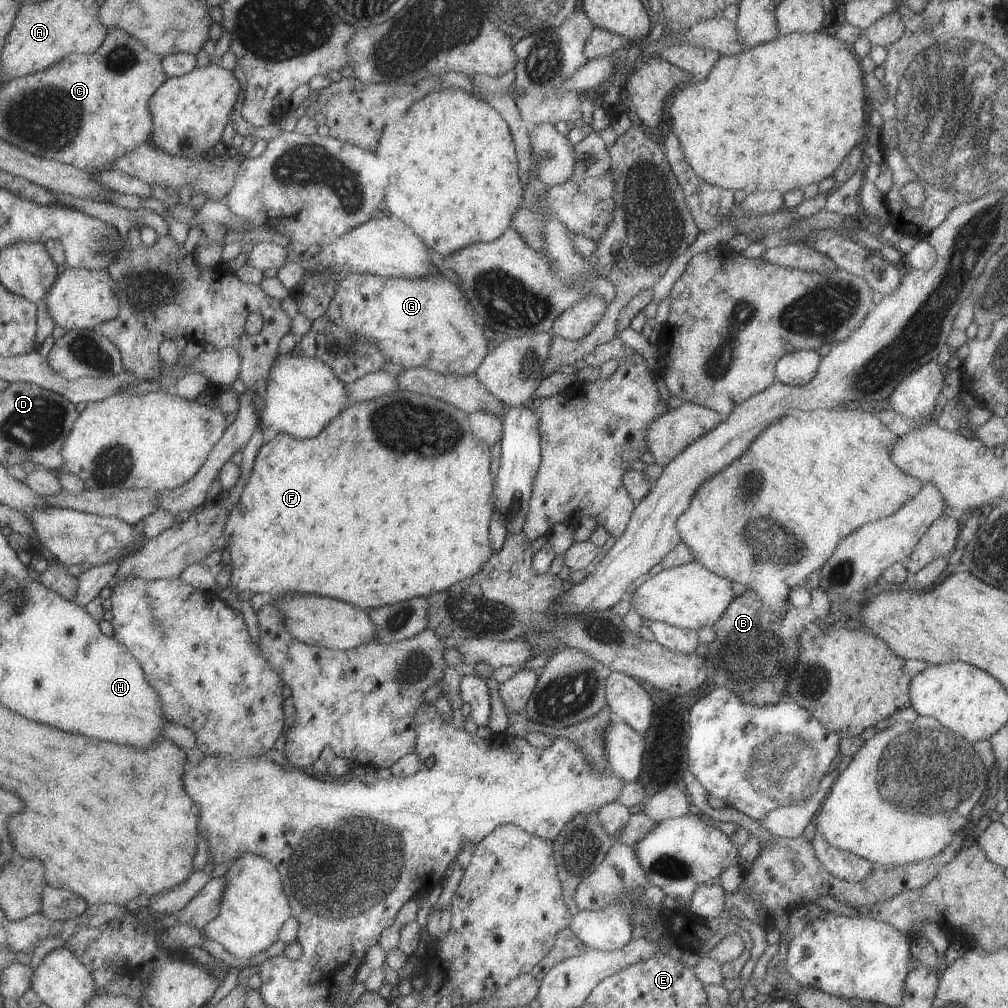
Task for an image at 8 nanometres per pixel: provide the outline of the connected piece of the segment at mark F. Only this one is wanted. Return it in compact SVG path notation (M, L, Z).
M397 390L375 400L349 403L314 437L296 439L287 433L274 433L258 448L251 474L243 485L239 500L232 504L224 526L224 537L230 554L230 575L226 587L213 590L232 609L240 611L237 593L242 590L260 592L267 599L281 593L314 594L349 603L361 610L396 603L415 597L426 597L447 590L456 582L471 578L492 555L489 543L489 518L494 512L492 474L489 474L490 453L486 442L478 441L471 432L467 413L438 398Z

